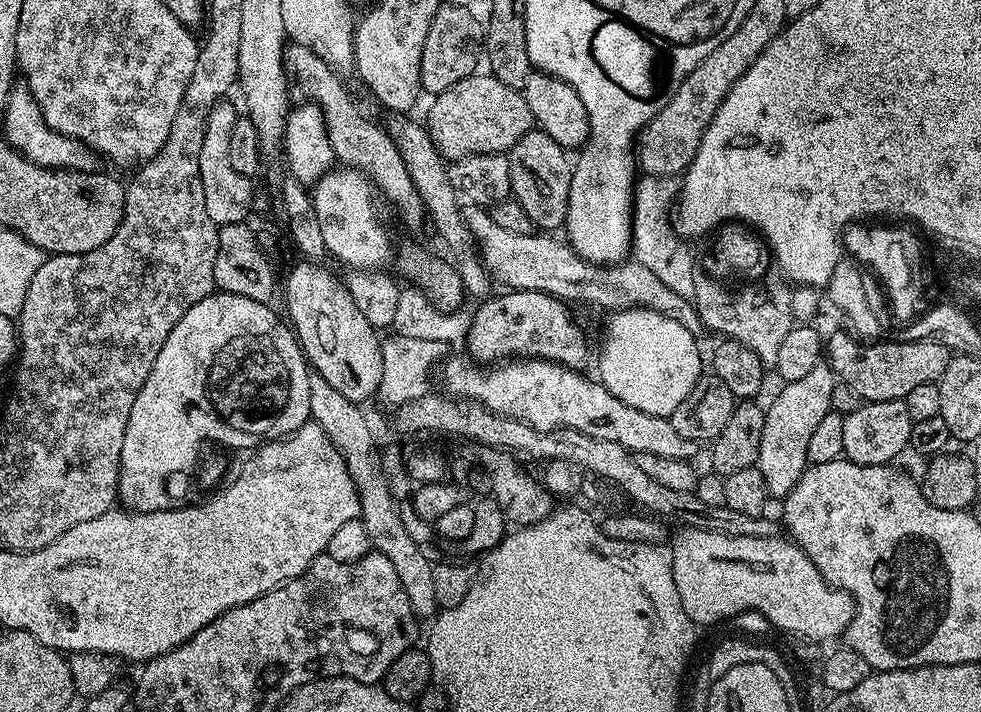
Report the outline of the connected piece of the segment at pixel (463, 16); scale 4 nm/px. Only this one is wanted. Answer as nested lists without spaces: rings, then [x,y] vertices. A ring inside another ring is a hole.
[[[441,3],[430,22],[430,30],[426,30],[426,42],[422,46],[422,66],[420,67],[420,87],[425,93],[435,94],[442,90],[450,90],[454,82],[462,82],[462,78],[473,75],[477,71],[476,63],[482,60],[482,24],[468,8],[460,4]]]

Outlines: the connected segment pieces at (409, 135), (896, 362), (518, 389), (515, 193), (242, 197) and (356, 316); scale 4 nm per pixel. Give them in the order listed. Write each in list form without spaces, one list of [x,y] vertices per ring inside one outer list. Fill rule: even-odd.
[[[392,114],[387,118],[389,119],[388,124],[386,123],[388,136],[393,141],[401,158],[404,159],[406,170],[410,174],[416,190],[420,193],[429,223],[432,222],[433,228],[454,256],[452,258],[462,278],[465,293],[469,297],[478,298],[477,300],[485,299],[491,295],[494,282],[479,257],[475,254],[472,235],[470,235],[466,225],[462,206],[458,204],[458,202],[460,203],[459,195],[452,188],[452,183],[448,177],[448,164],[428,137],[427,127],[423,123],[415,124],[414,121],[408,120],[412,118],[404,114]]]
[[[847,331],[833,332],[826,340],[826,363],[836,374],[837,381],[852,392],[857,392],[864,402],[874,400],[903,400],[914,386],[922,382],[937,383],[946,370],[950,359],[947,343],[930,341],[910,341],[902,344],[880,344],[884,342],[864,342],[853,338]]]
[[[449,355],[443,361],[444,366],[444,388],[443,391],[449,397],[459,398],[464,402],[475,402],[510,418],[518,418],[539,432],[549,432],[559,428],[578,430],[582,434],[590,434],[590,438],[606,438],[606,442],[618,442],[618,446],[627,448],[635,454],[645,451],[658,454],[664,458],[688,460],[695,454],[698,448],[697,441],[682,438],[674,430],[671,419],[666,416],[655,416],[654,414],[642,414],[642,410],[634,410],[634,406],[626,406],[599,379],[583,376],[583,371],[567,368],[561,364],[555,364],[553,360],[534,360],[531,358],[509,358],[503,362],[497,362],[485,371],[479,363],[473,362],[467,355]]]
[[[533,128],[523,135],[508,152],[509,191],[531,223],[540,230],[561,229],[568,209],[572,162],[565,149],[557,146],[544,131]]]
[[[218,103],[210,110],[202,138],[202,154],[198,157],[198,170],[202,174],[202,194],[206,194],[206,214],[210,214],[217,226],[245,223],[249,219],[248,211],[252,208],[253,181],[238,174],[238,170],[230,166],[230,130],[234,130],[238,108],[228,103]]]
[[[305,258],[300,262],[289,270],[288,281],[282,284],[282,300],[284,296],[288,303],[290,327],[304,349],[311,371],[326,378],[338,394],[363,405],[364,400],[379,393],[382,382],[381,337],[362,316],[339,275],[331,276],[323,263]]]

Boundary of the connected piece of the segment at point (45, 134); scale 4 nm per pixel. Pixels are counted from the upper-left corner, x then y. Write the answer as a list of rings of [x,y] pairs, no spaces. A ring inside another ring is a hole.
[[[17,87],[8,98],[6,110],[2,113],[4,120],[3,139],[11,148],[17,148],[30,162],[43,168],[67,168],[73,172],[91,172],[97,167],[97,157],[92,149],[87,148],[78,140],[72,140],[62,133],[54,131],[40,117],[38,102],[28,93],[27,87]],[[96,159],[96,160],[95,160]]]

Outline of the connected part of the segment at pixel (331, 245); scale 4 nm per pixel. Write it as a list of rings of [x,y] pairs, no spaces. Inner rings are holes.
[[[333,167],[311,189],[310,197],[329,257],[337,256],[348,268],[369,270],[380,270],[383,264],[393,263],[394,247],[380,213],[381,197],[376,185],[360,169]]]

